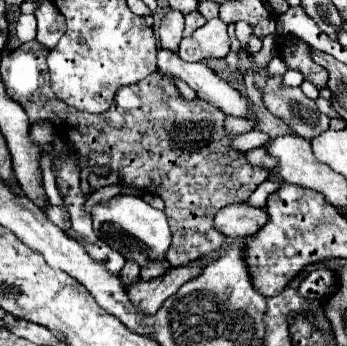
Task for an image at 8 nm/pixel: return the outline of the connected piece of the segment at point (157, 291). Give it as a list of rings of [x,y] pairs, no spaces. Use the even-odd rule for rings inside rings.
[[[217,252],[209,254],[205,260],[191,262],[191,264],[185,264],[185,266],[179,266],[179,268],[171,268],[167,274],[153,278],[149,282],[139,280],[137,284],[133,284],[127,290],[131,304],[143,314],[155,314],[161,308],[161,304],[169,296],[173,296],[187,280],[195,278],[201,272],[201,268],[209,264],[211,258],[217,258]]]

